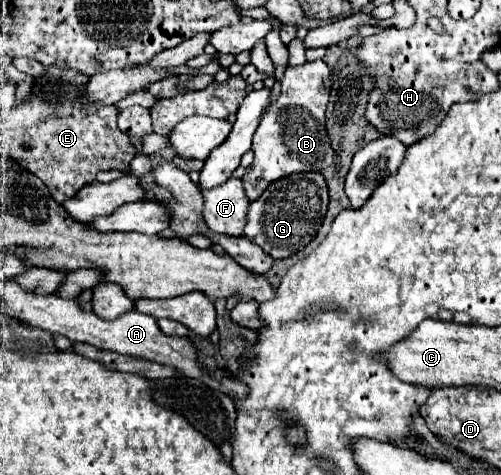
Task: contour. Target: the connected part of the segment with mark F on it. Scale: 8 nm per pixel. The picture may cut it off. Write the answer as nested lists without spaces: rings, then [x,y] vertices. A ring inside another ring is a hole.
[[[230,178],[228,182],[202,192],[204,220],[208,228],[224,236],[242,236],[250,200],[246,198],[242,180]]]

